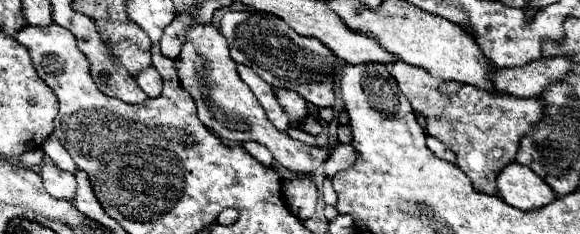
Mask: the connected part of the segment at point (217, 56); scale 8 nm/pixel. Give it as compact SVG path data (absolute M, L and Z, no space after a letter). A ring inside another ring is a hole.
M212 24L206 26L192 26L188 32L188 38L182 46L182 52L178 56L178 76L184 88L190 90L196 108L198 118L206 128L210 128L216 136L232 142L246 142L254 140L264 144L274 160L284 166L294 176L308 176L312 174L322 162L328 158L328 154L336 148L334 146L306 146L298 140L292 140L288 134L278 134L274 126L270 126L260 102L254 98L252 90L238 78L236 62L230 58L226 40L222 38L220 30L216 30Z

